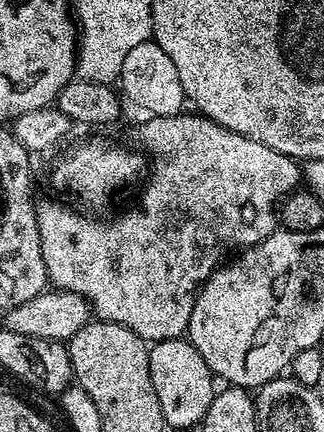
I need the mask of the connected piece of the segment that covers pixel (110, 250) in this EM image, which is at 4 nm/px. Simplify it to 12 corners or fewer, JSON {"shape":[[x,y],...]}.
{"shape":[[146,118],[142,208],[36,204],[46,279],[147,342],[280,224],[299,161]]}

